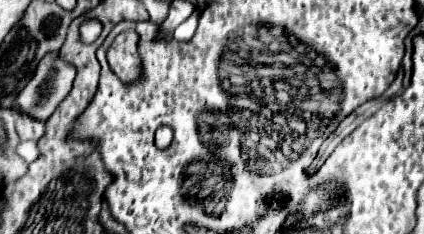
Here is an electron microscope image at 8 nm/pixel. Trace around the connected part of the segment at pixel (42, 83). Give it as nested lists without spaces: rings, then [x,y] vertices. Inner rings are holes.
[[[58,53],[46,55],[38,65],[36,75],[16,97],[16,105],[36,119],[48,119],[68,95],[74,75],[74,67],[62,61]]]

